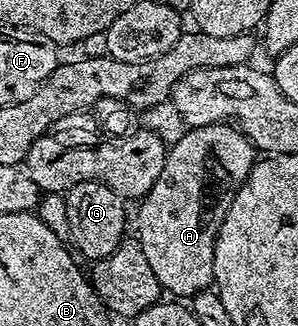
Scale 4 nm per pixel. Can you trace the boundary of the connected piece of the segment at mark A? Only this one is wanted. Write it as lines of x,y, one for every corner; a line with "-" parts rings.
228,122
186,129
185,135
168,147
159,180
155,180
151,192
140,199
135,231
135,237
143,246
144,255
155,272
155,279
166,295
177,300
189,300
199,291
208,290
214,285
213,261
217,233
227,216
227,208
231,208
231,200
253,171
253,154
255,147
249,137

